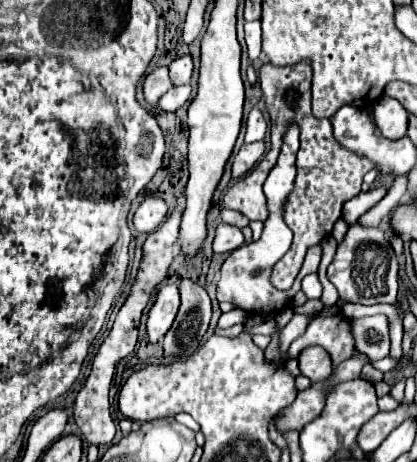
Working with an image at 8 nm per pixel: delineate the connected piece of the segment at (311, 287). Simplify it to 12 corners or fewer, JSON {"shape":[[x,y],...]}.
{"shape":[[317,274],[303,278],[307,298],[321,298]]}

